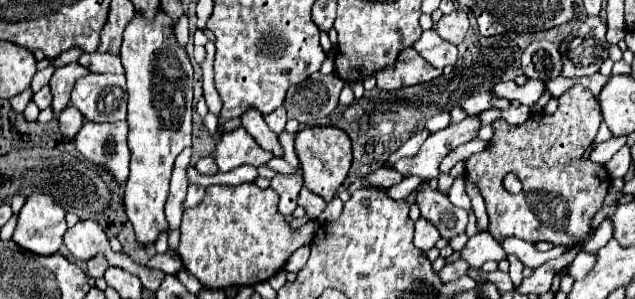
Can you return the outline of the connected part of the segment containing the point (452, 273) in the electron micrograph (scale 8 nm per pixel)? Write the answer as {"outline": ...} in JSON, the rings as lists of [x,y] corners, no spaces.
{"outline":[[[456,259],[454,263],[446,265],[446,267],[438,273],[438,277],[440,277],[442,283],[450,283],[450,281],[456,281],[456,279],[460,279],[462,275],[466,275],[466,271],[468,271],[468,263],[466,263],[464,259]]]}

